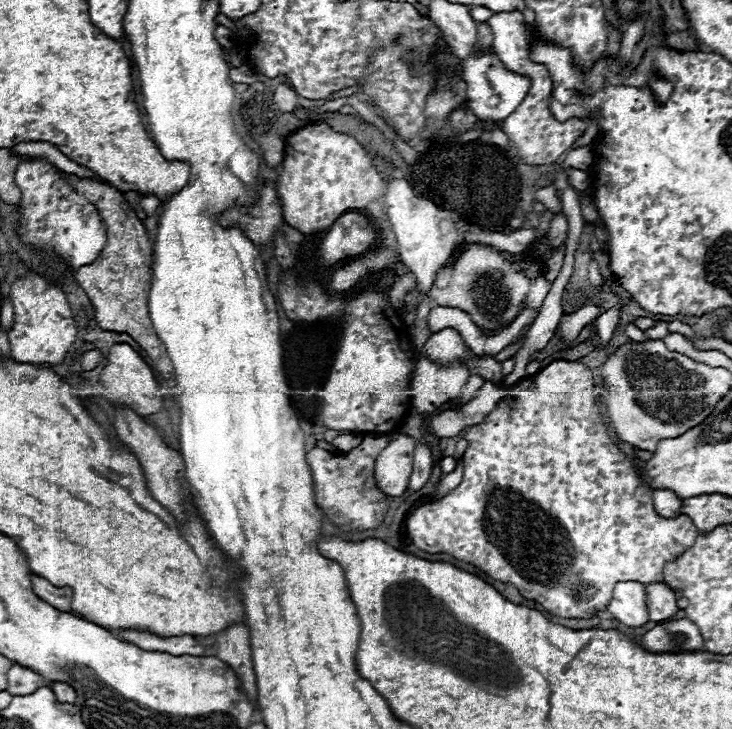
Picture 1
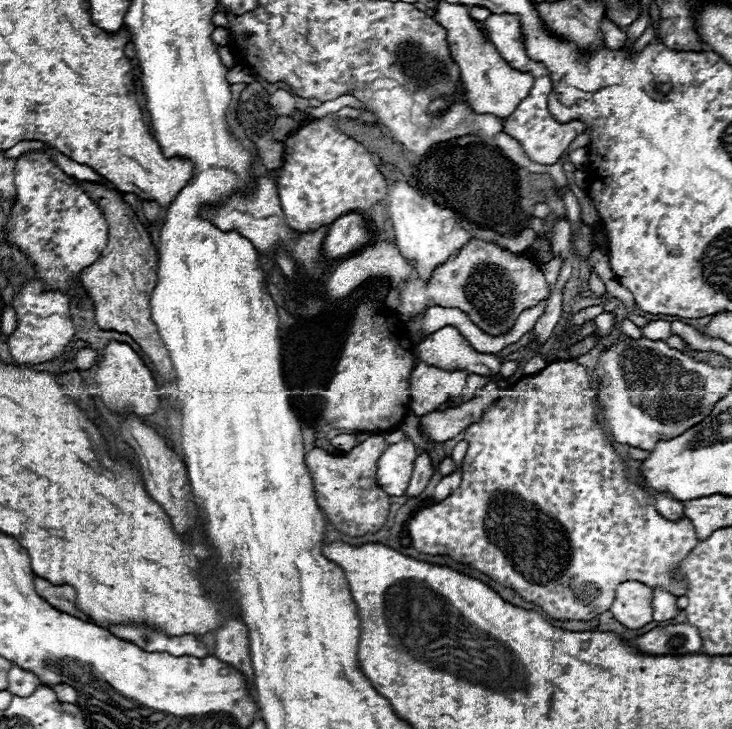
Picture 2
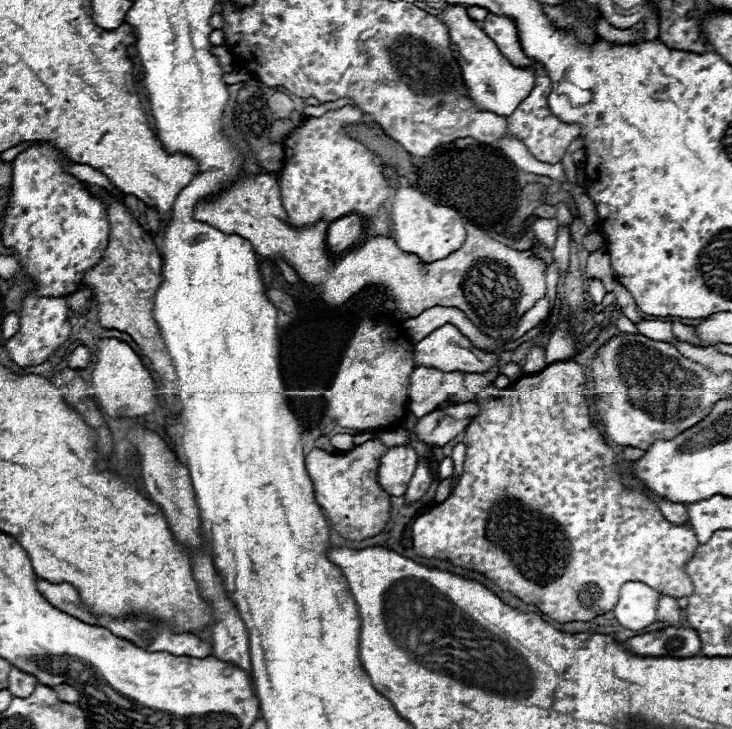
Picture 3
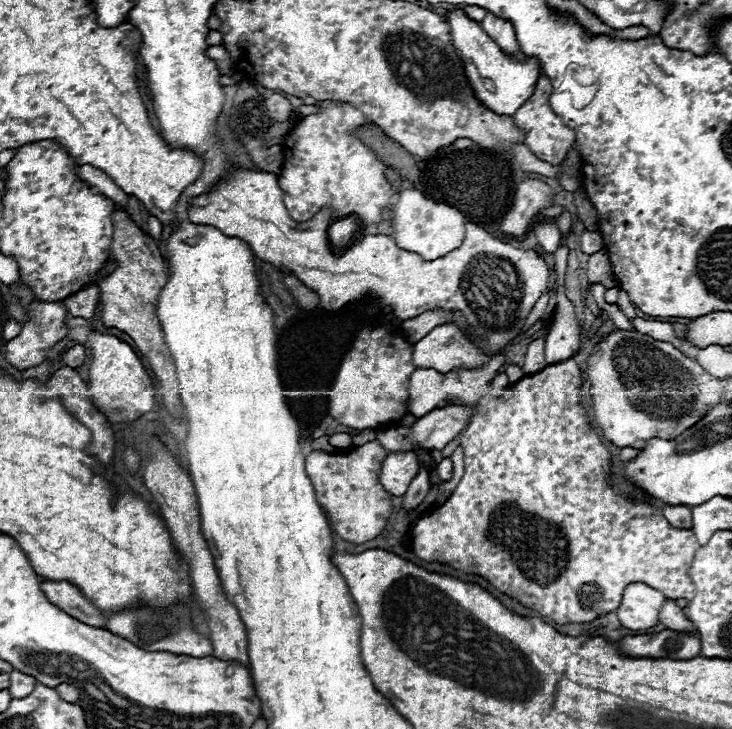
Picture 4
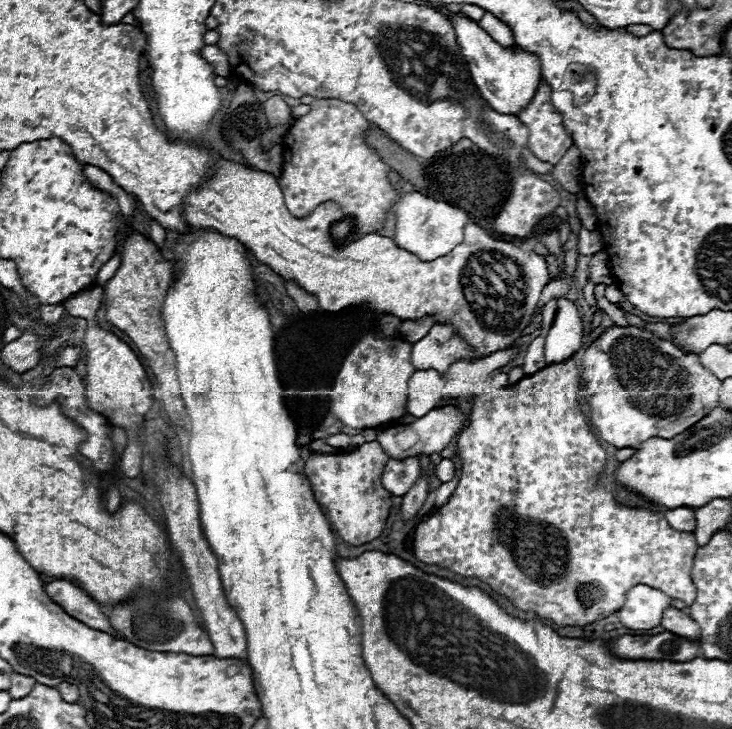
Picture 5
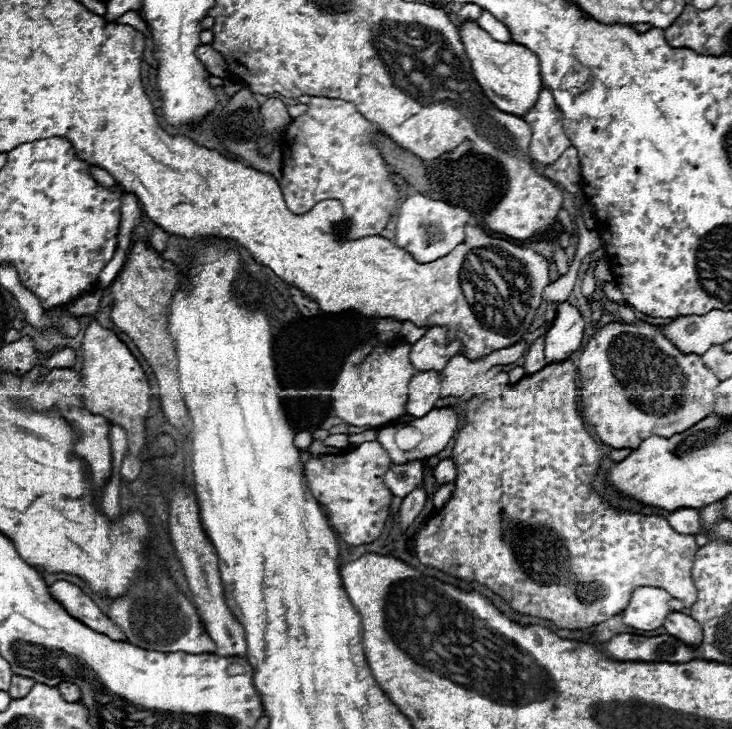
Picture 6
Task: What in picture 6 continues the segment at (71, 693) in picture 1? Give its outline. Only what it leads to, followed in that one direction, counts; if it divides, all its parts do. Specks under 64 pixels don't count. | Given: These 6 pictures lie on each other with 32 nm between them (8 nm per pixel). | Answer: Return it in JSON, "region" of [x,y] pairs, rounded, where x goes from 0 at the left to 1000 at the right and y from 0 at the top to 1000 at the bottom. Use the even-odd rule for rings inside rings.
{"region":[[[85,936],[85,938],[79,938],[79,947],[90,963],[107,963],[109,960],[109,944],[104,938]]]}

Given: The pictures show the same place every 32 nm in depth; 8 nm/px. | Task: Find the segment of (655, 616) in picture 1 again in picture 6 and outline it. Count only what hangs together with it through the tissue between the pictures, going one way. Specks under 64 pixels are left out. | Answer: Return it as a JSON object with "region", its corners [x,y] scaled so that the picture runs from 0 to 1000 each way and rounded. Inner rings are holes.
{"region":[[[915,840],[915,842],[910,845],[907,861],[910,861],[913,870],[918,870],[918,872],[934,878],[937,883],[945,883],[945,886],[951,883],[951,886],[956,886],[959,861],[956,861],[956,856],[954,856],[948,848],[943,848],[943,845],[932,842],[932,840]]]}

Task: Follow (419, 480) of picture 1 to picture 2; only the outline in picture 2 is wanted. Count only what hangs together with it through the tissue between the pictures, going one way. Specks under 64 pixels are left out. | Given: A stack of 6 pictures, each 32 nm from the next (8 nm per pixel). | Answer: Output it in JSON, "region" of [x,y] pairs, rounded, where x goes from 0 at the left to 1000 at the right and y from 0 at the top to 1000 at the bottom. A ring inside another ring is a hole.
{"region":[[[571,620],[568,631],[566,631],[566,647],[563,647],[563,656],[560,656],[555,678],[557,680],[571,680],[582,669],[582,664],[587,661],[590,647],[593,647],[593,642],[590,642],[585,620]]]}

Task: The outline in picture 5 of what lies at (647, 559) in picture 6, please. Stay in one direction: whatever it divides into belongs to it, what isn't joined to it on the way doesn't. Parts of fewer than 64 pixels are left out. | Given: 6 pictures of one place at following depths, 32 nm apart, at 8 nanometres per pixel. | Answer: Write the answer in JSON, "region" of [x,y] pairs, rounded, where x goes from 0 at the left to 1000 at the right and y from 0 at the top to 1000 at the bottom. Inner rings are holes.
{"region":[[[781,491],[773,497],[751,499],[751,502],[740,505],[738,510],[730,510],[730,513],[713,519],[710,524],[683,535],[680,540],[653,543],[650,551],[645,554],[637,587],[631,587],[626,595],[626,615],[631,623],[631,656],[626,661],[620,678],[615,680],[615,686],[607,694],[601,694],[585,711],[574,713],[568,727],[566,727],[566,760],[574,771],[615,779],[617,785],[631,787],[637,793],[639,790],[656,793],[658,798],[669,801],[680,815],[699,823],[710,837],[730,840],[738,848],[751,848],[762,859],[798,859],[798,856],[806,856],[806,853],[814,853],[814,850],[822,850],[822,848],[839,842],[842,837],[847,837],[852,831],[858,807],[863,807],[869,801],[883,801],[888,807],[899,807],[899,809],[910,812],[915,820],[934,823],[937,831],[943,831],[948,826],[951,804],[943,793],[943,779],[945,779],[948,760],[954,754],[951,738],[945,730],[921,727],[910,716],[904,702],[888,700],[880,694],[874,694],[874,697],[855,694],[847,686],[842,686],[836,680],[836,675],[831,675],[822,667],[820,658],[822,658],[822,647],[828,642],[831,623],[822,615],[822,609],[817,606],[814,595],[806,590],[803,576],[795,565],[795,557],[792,557],[792,508]]]}

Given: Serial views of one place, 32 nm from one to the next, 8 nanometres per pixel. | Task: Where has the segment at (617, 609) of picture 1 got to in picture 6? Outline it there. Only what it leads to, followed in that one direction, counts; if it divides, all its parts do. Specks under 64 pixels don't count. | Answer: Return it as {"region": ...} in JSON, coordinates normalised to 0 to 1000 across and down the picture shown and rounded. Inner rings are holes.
{"region":[[[874,804],[861,815],[858,831],[847,840],[847,848],[861,861],[893,864],[907,856],[915,837],[934,837],[934,829],[904,807]]]}

